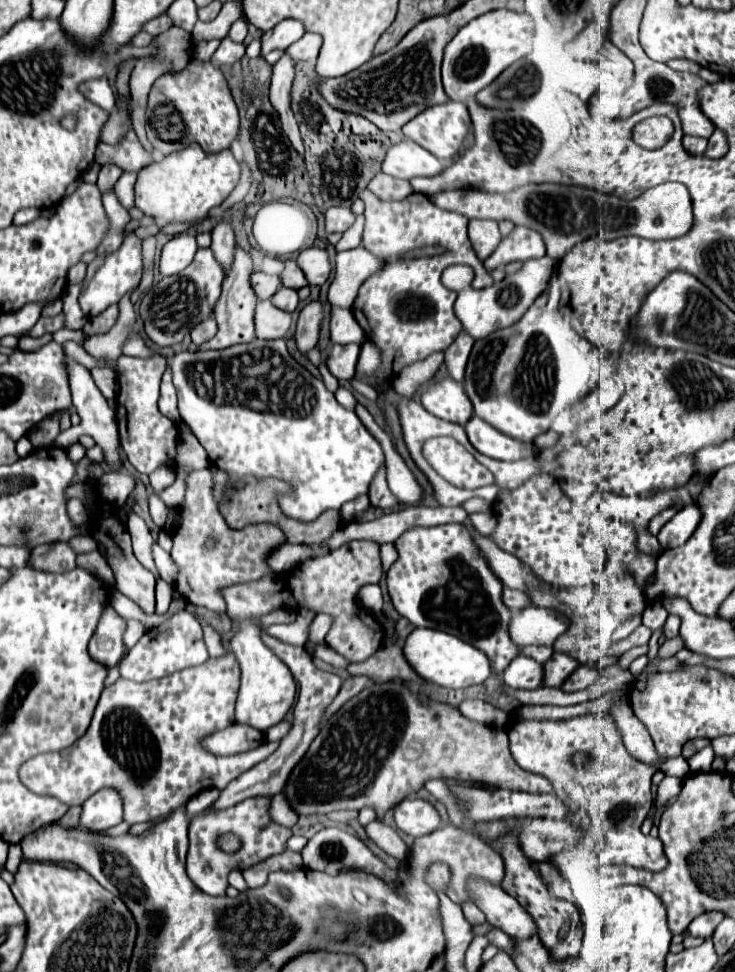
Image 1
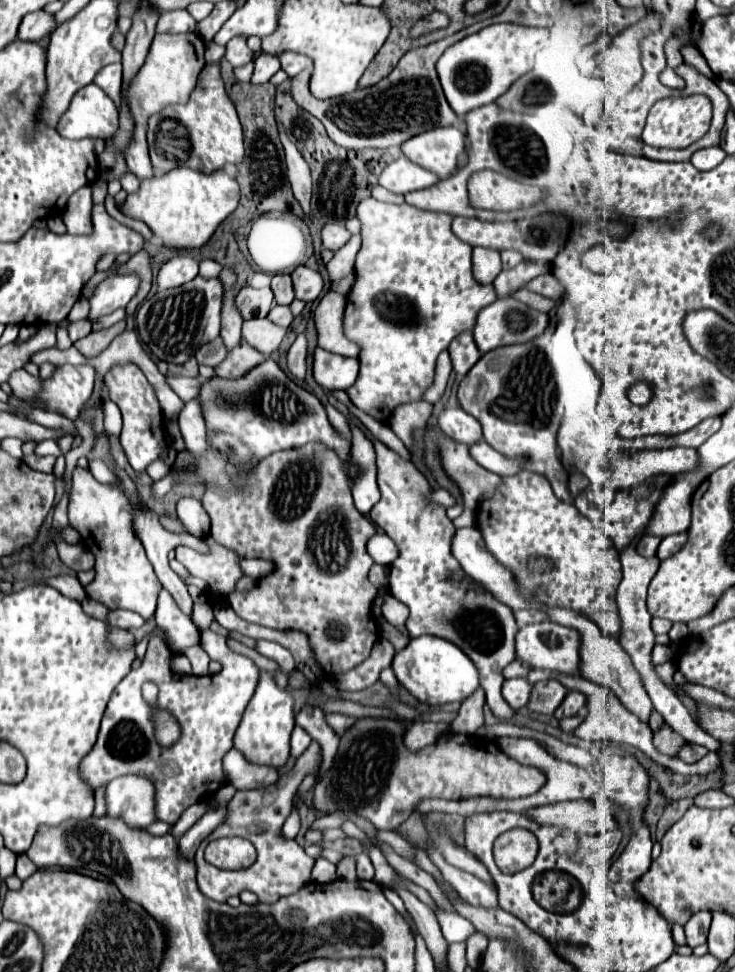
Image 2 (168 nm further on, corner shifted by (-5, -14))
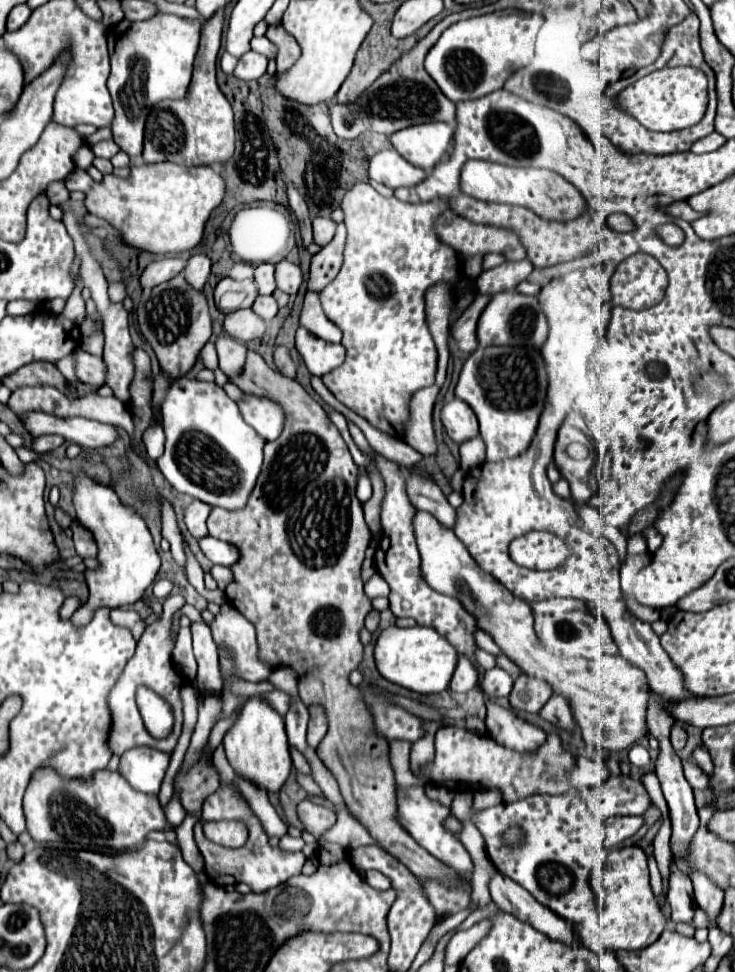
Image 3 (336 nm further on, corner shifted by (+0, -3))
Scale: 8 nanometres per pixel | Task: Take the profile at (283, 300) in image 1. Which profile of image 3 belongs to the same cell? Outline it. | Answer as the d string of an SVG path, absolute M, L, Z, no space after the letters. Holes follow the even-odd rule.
M258 296L258 300L254 302L252 310L258 316L262 316L264 320L272 320L276 316L276 312L278 312L278 304L276 304L274 296Z

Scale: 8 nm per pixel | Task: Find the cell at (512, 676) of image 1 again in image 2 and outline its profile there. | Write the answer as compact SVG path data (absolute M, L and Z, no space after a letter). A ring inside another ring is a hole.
M519 677L519 679L507 679L507 681L503 683L503 699L505 699L515 711L527 705L529 691L531 691L531 683L527 683L523 677Z

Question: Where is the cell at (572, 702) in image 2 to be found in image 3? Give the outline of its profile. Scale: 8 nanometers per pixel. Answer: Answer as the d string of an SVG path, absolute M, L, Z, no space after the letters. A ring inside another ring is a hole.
M554 694L546 706L540 710L540 716L552 724L556 724L558 728L564 728L564 730L572 730L574 728L574 714L572 714L572 706L570 706L570 700L560 696L560 694Z

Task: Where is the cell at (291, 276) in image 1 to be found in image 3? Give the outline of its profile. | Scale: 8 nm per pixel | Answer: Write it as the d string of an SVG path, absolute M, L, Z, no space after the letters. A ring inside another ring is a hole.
M260 264L256 268L254 280L258 284L260 294L272 294L276 290L276 278L274 278L274 264Z

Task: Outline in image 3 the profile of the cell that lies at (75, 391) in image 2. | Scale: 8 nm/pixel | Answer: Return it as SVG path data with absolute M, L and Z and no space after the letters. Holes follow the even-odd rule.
M76 348L74 352L74 370L76 370L76 378L86 382L86 384L104 384L104 376L106 376L106 368L102 364L102 358L96 358L92 354L88 354L84 348Z

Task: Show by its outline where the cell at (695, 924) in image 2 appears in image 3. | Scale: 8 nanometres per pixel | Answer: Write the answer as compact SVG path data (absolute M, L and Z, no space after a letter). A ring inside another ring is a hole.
M670 866L670 890L668 890L668 904L672 908L672 922L686 922L692 924L694 922L694 892L692 892L692 884L690 878L678 874L674 870L674 866Z

